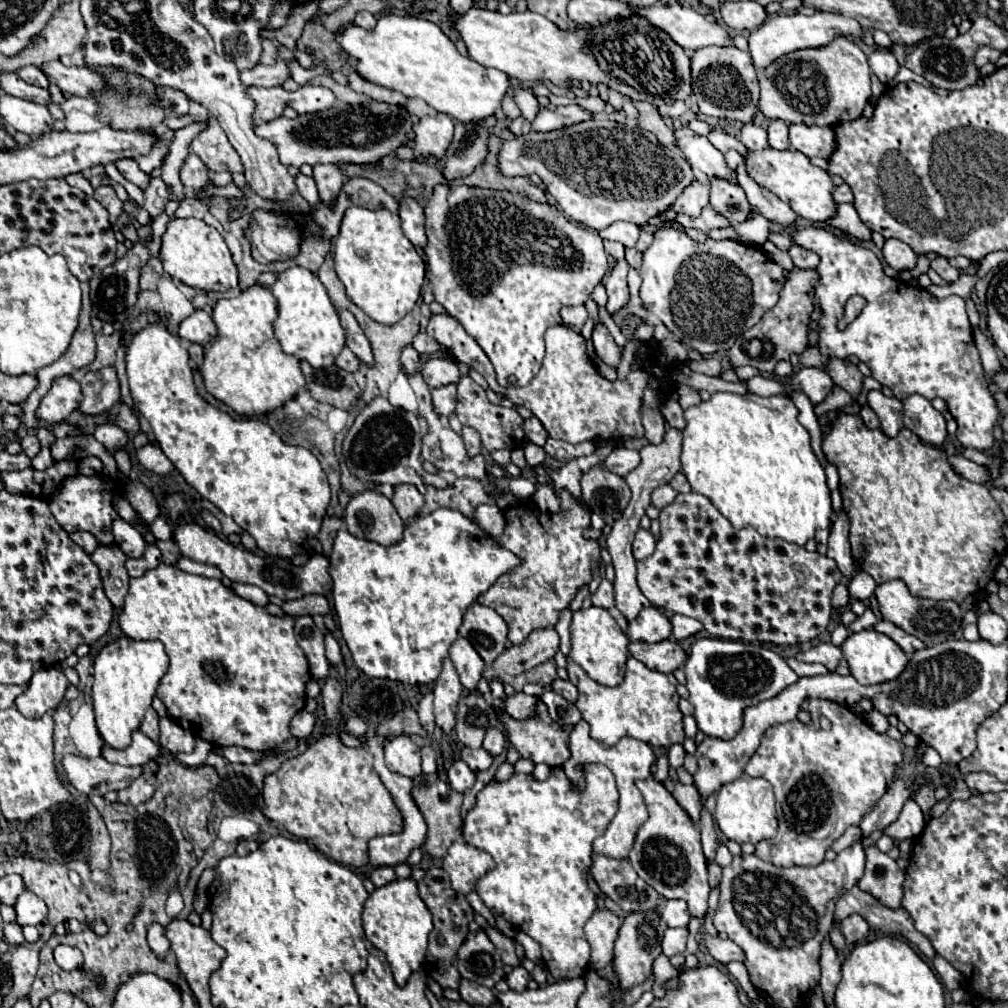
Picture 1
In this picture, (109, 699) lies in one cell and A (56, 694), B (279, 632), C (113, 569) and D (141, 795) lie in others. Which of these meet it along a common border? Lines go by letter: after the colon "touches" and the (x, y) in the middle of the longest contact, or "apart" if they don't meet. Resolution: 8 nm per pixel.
A: apart
B: touches (164, 650)
C: apart
D: apart

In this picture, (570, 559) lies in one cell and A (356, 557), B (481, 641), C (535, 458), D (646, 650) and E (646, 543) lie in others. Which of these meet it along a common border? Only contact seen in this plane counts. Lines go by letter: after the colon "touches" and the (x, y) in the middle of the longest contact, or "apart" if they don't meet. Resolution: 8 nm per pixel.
A: touches (504, 573)
B: touches (498, 614)
C: apart
D: apart
E: apart

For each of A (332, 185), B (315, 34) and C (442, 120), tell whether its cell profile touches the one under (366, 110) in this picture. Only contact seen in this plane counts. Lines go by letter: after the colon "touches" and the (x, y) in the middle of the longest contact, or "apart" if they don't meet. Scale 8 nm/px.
A: touches (327, 163)
B: apart
C: touches (408, 146)

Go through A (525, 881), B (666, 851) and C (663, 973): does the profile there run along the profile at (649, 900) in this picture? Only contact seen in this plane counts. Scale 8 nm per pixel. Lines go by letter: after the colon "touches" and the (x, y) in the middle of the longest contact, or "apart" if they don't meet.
A: touches (589, 867)
B: touches (645, 880)
C: apart

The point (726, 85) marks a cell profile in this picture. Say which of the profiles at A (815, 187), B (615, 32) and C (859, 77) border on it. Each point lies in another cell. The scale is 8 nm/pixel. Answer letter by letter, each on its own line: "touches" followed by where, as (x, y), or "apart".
A: apart
B: touches (691, 78)
C: touches (759, 93)

